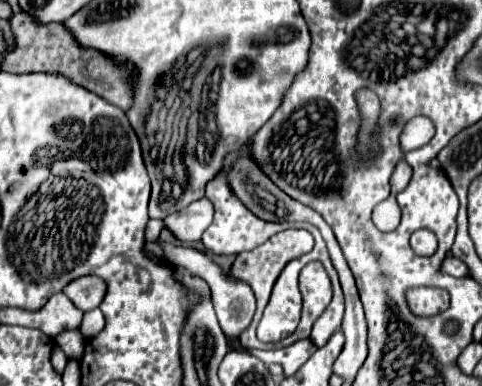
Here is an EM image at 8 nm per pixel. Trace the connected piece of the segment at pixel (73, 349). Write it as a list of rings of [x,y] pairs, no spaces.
[[[63,331],[55,337],[55,343],[65,351],[65,355],[69,359],[81,359],[83,355],[83,345],[85,345],[85,337],[81,335],[81,331]]]

